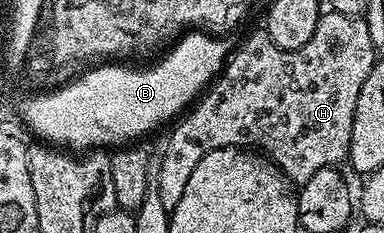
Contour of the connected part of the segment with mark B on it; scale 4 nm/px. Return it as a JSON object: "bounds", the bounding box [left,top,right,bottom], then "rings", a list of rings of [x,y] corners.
{"bounds":[20,33,234,152],"rings":[[[186,33],[157,64],[143,68],[119,62],[97,65],[57,90],[32,93],[20,121],[36,139],[73,152],[132,143],[139,134],[153,129],[157,120],[172,121],[180,115],[216,79],[234,47],[234,41],[225,36]]]}

